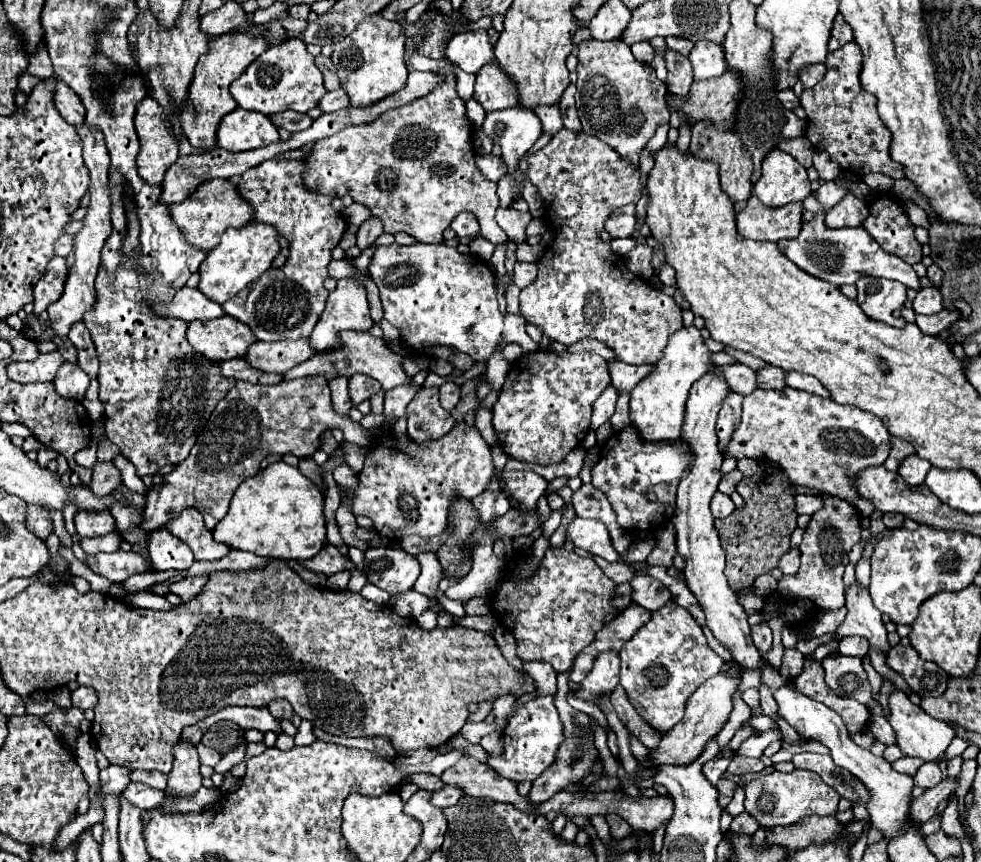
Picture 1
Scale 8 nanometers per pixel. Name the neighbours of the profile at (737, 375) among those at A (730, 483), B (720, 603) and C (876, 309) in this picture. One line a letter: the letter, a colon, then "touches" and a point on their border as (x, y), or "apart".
A: apart
B: touches (724, 377)
C: apart

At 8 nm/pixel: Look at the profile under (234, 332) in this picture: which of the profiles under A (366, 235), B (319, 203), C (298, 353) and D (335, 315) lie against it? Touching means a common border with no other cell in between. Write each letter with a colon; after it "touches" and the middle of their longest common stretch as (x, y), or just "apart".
A: apart
B: touches (243, 322)
C: touches (249, 347)
D: apart

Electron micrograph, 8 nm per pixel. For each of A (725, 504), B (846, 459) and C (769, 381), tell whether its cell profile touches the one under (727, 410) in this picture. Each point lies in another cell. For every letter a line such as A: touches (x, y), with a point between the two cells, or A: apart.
A: apart
B: touches (737, 425)
C: apart

